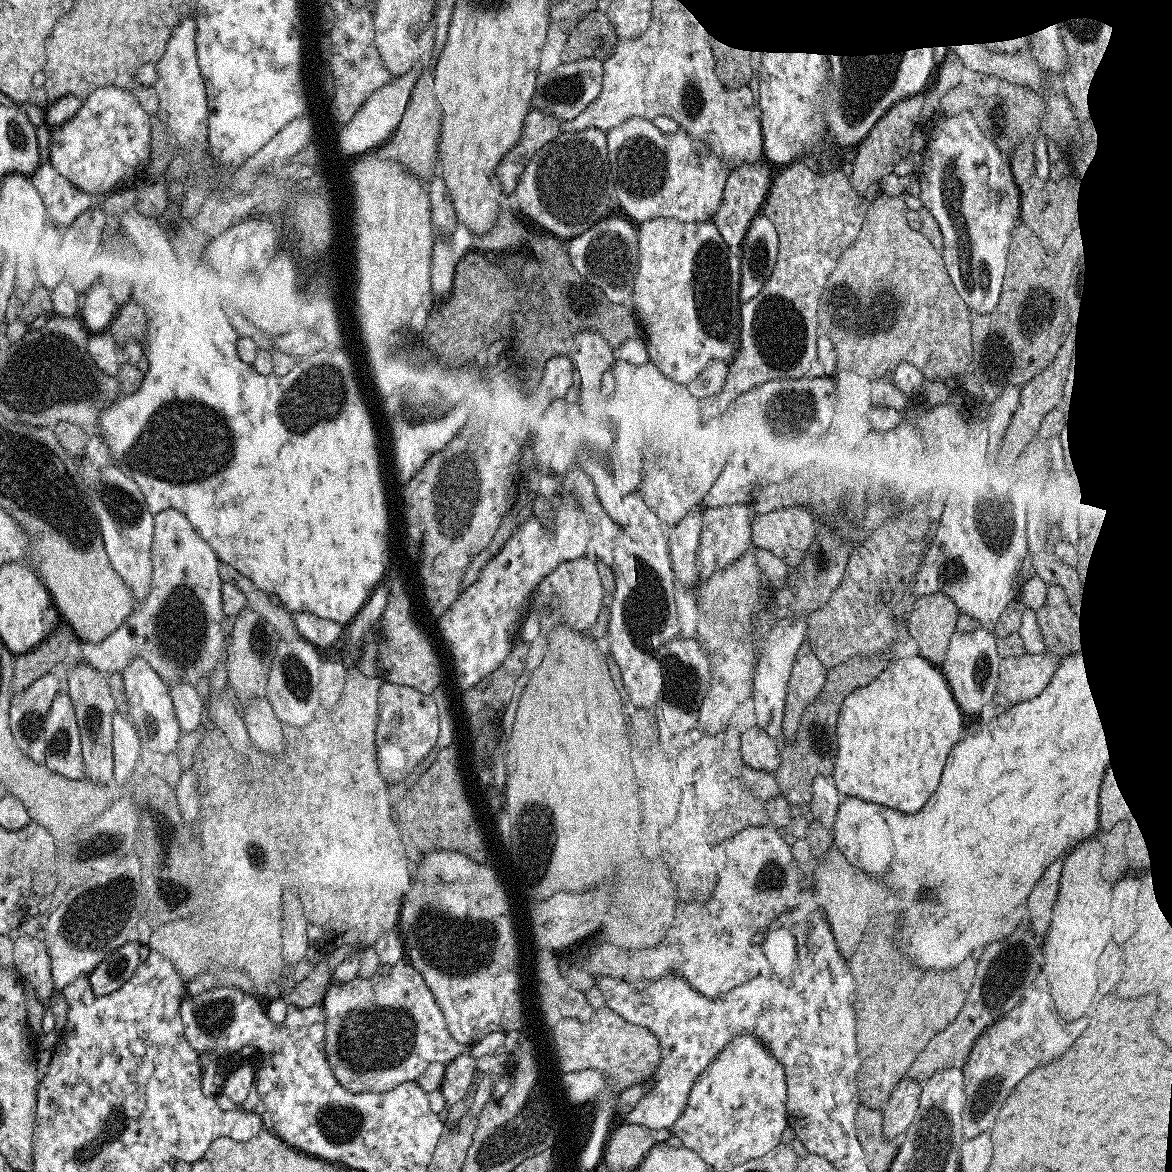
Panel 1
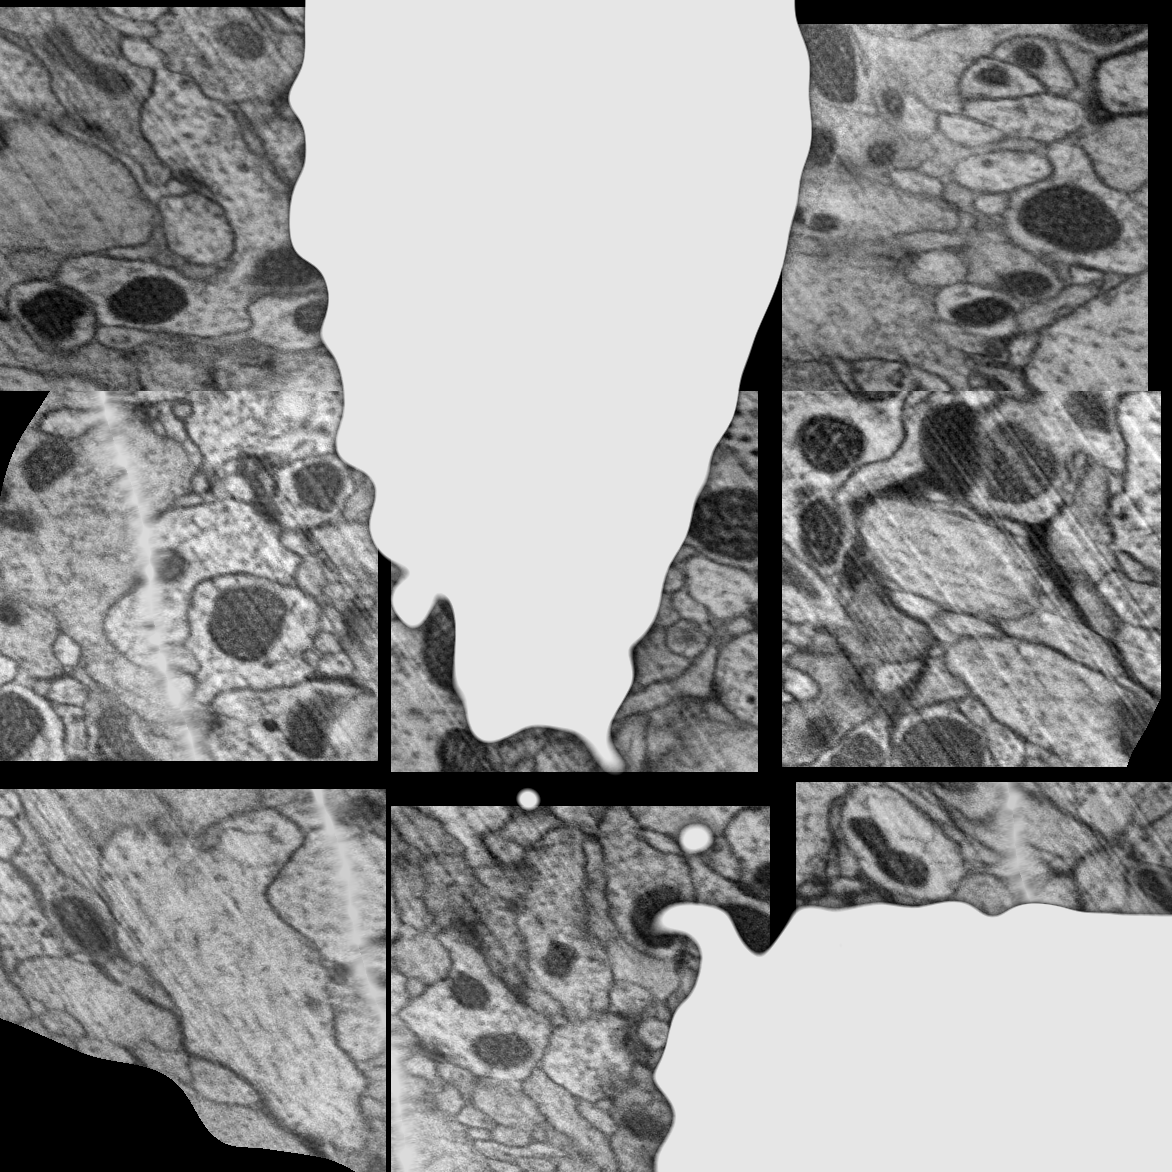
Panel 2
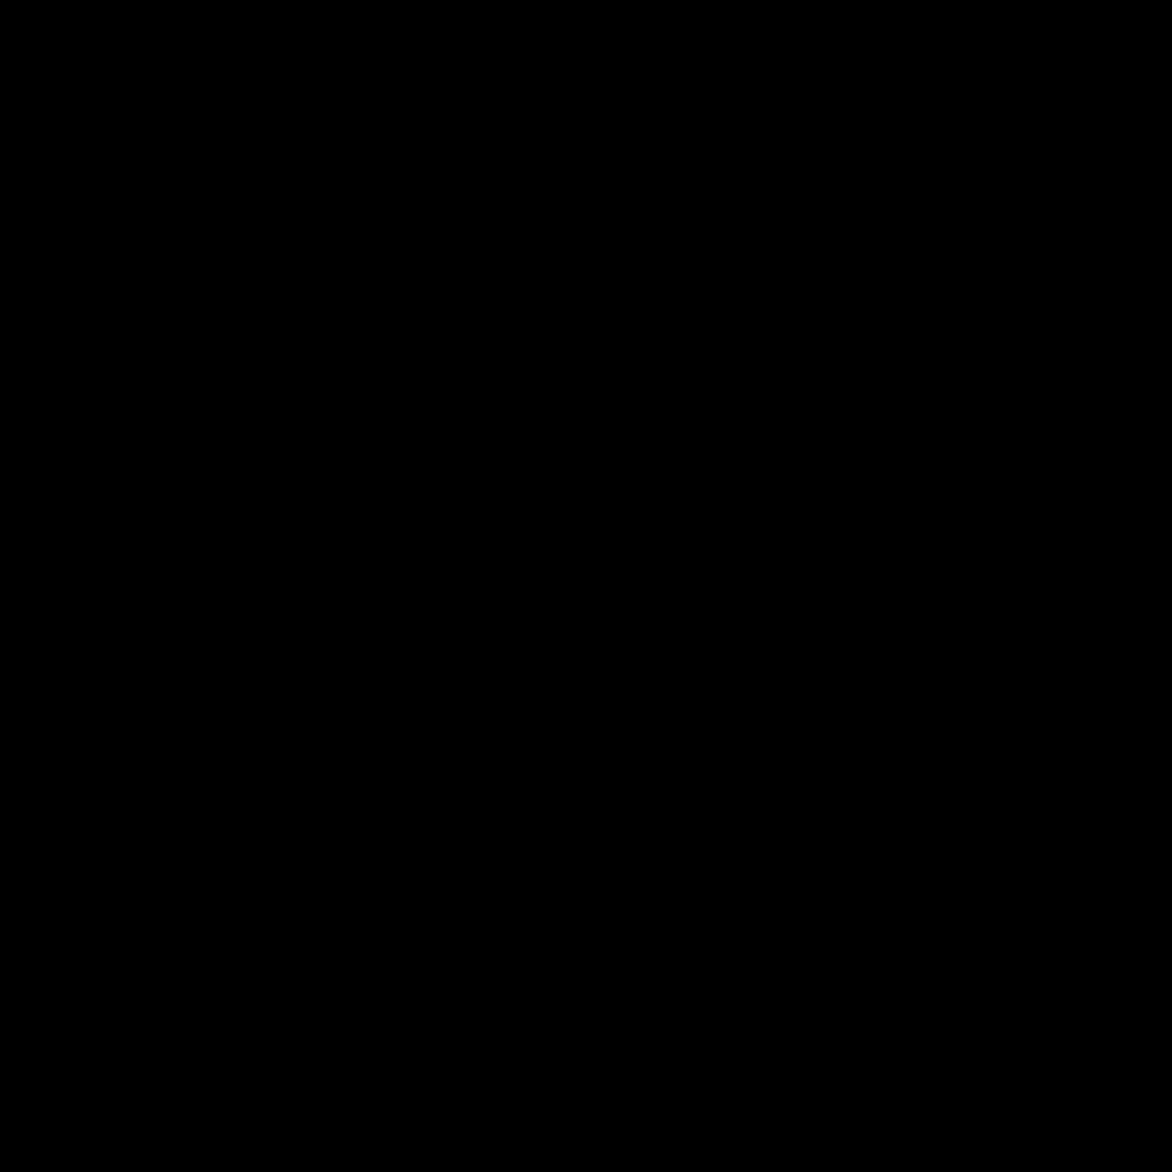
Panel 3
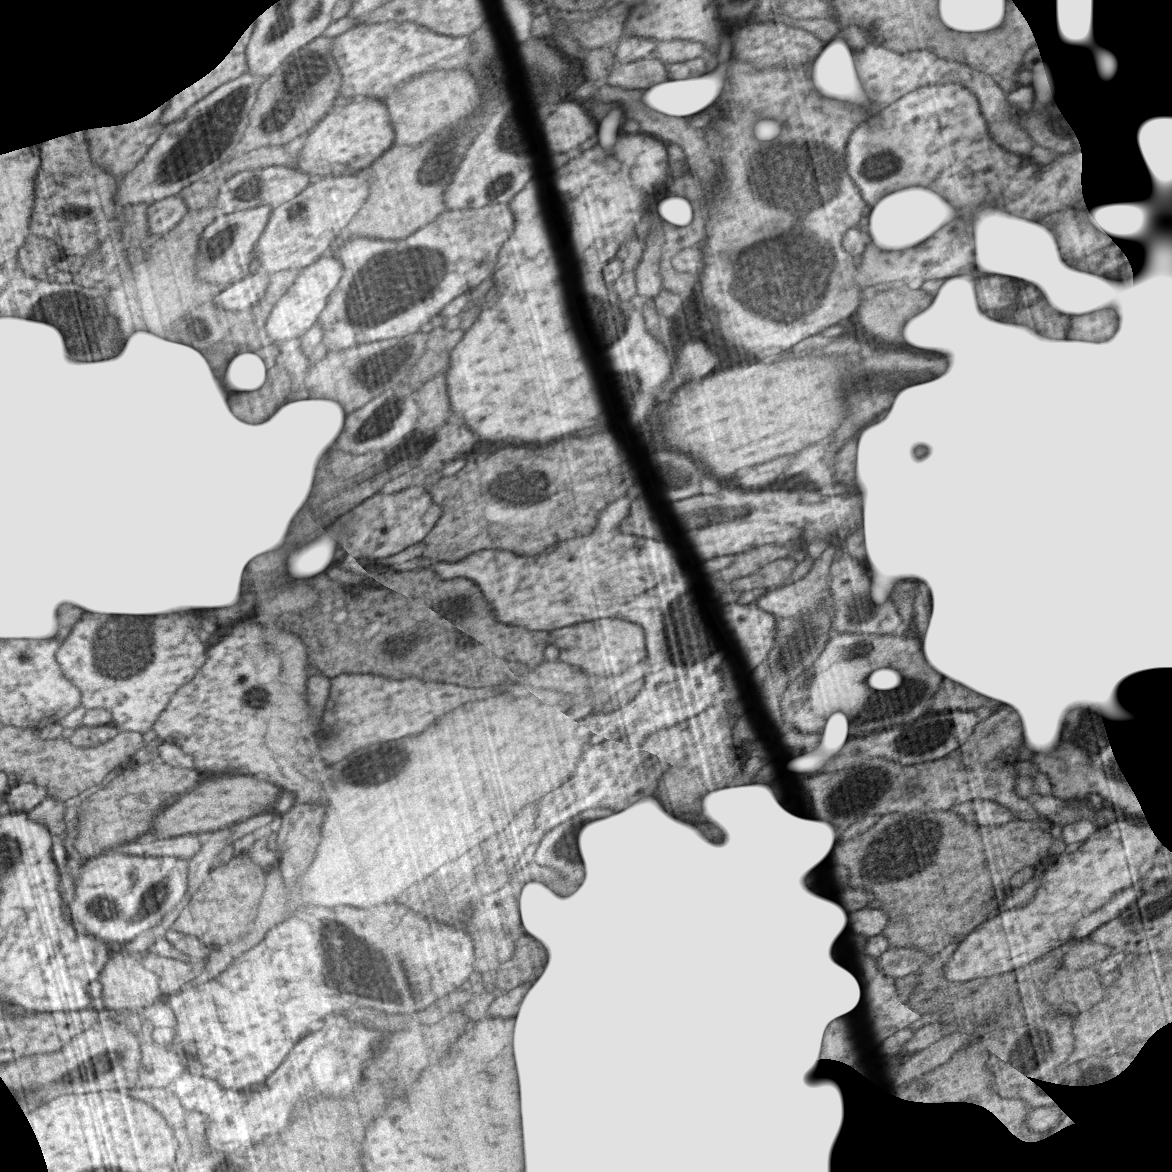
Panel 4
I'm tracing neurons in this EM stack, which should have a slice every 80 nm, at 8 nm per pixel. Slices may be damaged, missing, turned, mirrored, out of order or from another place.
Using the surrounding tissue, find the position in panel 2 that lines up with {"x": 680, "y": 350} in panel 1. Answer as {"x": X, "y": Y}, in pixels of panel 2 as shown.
{"x": 753, "y": 837}

